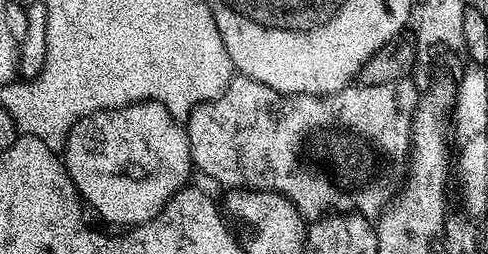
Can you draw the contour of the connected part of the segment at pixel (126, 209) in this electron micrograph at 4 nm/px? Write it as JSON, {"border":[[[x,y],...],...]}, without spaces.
{"border":[[[139,101],[122,109],[104,109],[79,118],[65,141],[63,160],[82,202],[103,220],[121,225],[117,227],[141,225],[158,217],[166,203],[186,188],[185,180],[195,169],[186,126],[158,101]]]}

